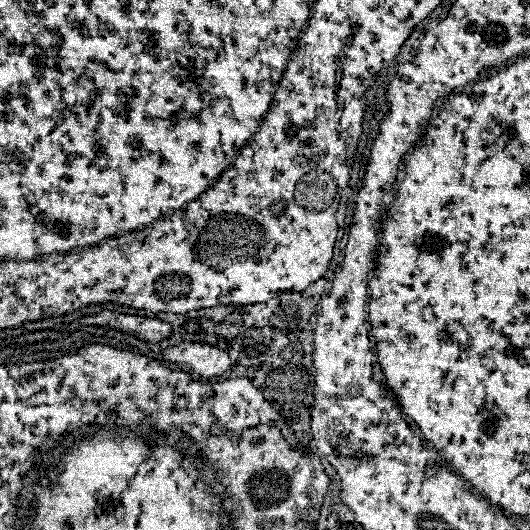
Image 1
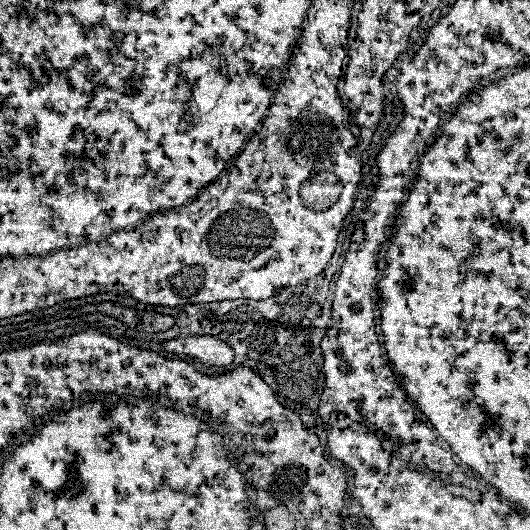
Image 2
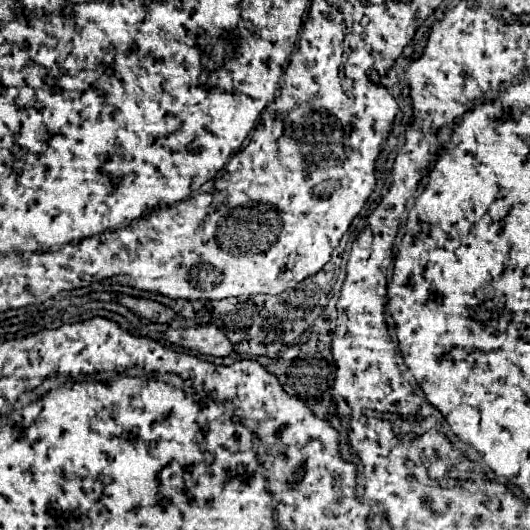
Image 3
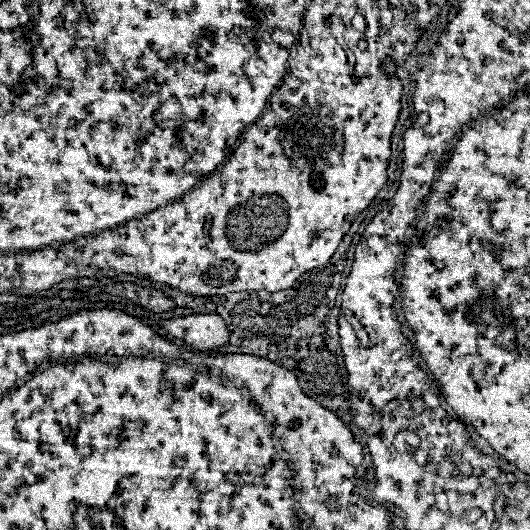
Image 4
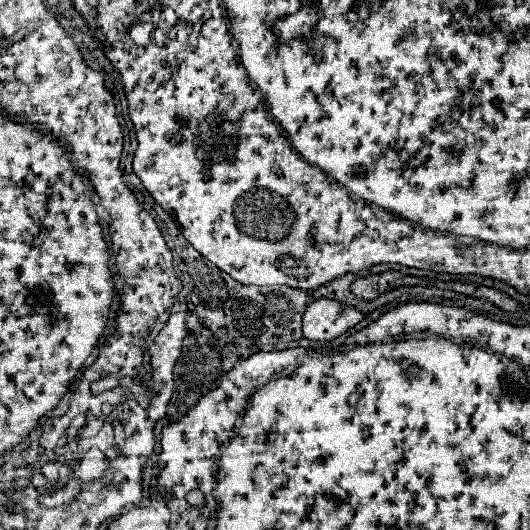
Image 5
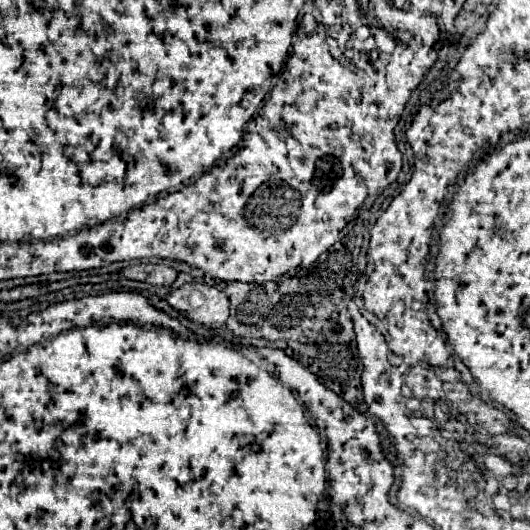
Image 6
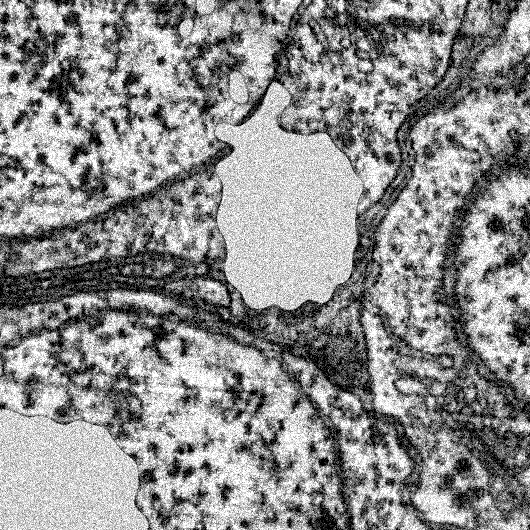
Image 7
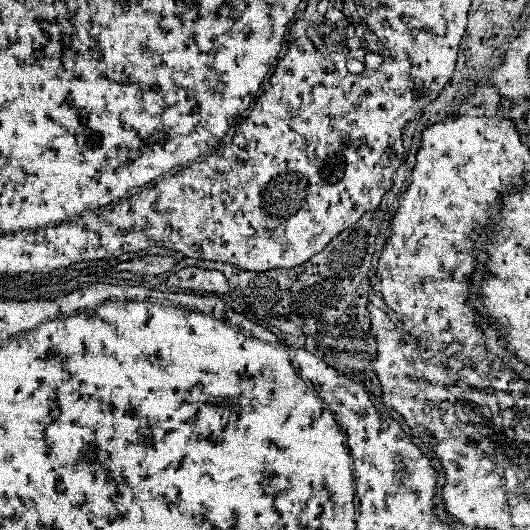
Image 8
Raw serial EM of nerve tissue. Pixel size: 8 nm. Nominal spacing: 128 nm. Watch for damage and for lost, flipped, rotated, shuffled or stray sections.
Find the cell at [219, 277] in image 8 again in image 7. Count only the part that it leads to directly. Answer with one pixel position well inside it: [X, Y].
[212, 290]

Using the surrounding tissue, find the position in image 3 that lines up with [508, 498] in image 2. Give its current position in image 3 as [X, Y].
[508, 498]

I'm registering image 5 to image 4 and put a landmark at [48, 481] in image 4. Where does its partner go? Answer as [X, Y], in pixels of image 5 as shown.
[481, 481]

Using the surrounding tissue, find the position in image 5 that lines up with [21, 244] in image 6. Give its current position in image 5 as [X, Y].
[508, 244]

